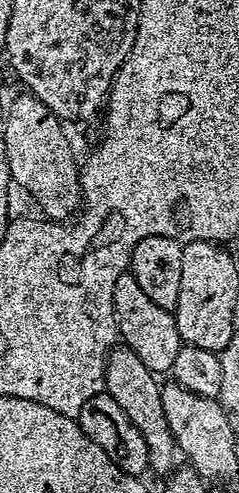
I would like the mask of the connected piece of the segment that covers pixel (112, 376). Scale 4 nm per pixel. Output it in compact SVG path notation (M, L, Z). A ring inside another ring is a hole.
M123 345L113 347L108 354L108 364L104 374L104 391L118 405L122 405L122 413L130 417L132 424L142 433L142 441L146 441L148 465L151 474L167 477L178 466L178 448L174 433L170 433L170 425L166 425L166 413L162 409L161 384L156 383L157 376L142 361L138 361L138 353Z

